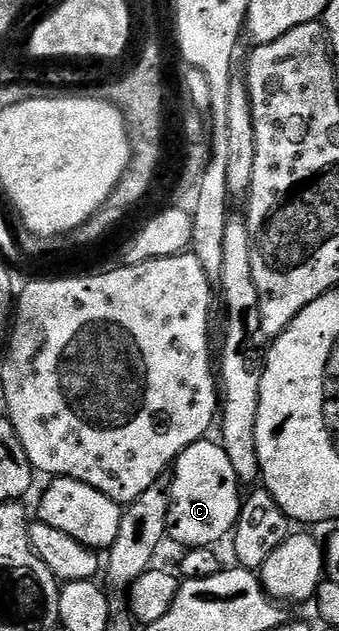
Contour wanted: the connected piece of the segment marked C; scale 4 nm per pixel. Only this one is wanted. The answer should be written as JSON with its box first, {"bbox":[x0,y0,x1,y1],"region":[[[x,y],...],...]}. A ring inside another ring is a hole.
{"bbox":[167,437,242,549],"region":[[[208,437],[200,439],[183,451],[174,464],[176,476],[170,479],[172,504],[168,510],[167,538],[181,543],[184,549],[220,545],[216,543],[223,539],[225,542],[231,536],[240,516],[242,484],[223,446],[210,440]]]}

